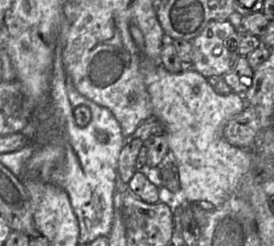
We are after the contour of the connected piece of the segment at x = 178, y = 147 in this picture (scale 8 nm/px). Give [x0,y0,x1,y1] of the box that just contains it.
[140,57,252,207]

